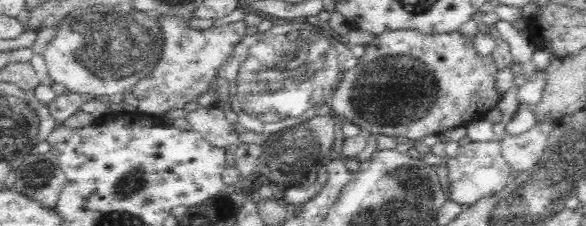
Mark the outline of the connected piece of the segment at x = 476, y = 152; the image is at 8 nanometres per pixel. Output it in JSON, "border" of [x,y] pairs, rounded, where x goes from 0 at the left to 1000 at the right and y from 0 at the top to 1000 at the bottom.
{"border":[[[850,619],[804,624],[800,642],[790,642],[782,664],[778,695],[766,704],[763,730],[766,788],[771,814],[775,894],[794,916],[807,907],[816,881],[855,854],[865,827],[872,792],[872,739],[858,699]]]}

